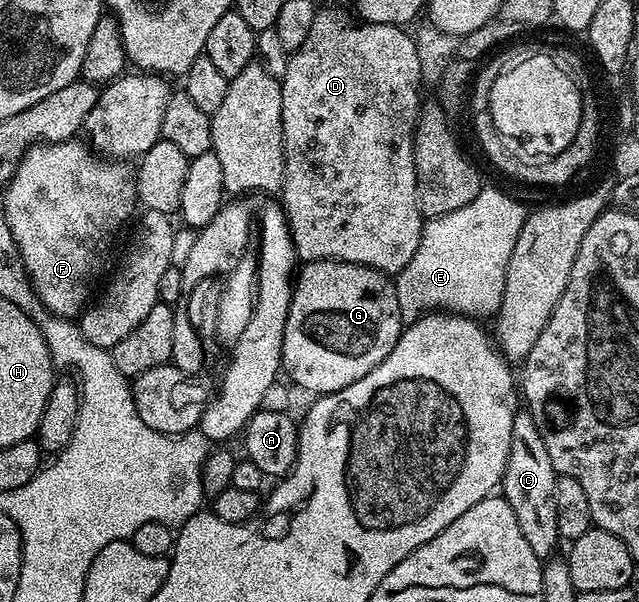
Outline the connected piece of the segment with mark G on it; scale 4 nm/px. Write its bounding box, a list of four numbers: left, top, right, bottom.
[282,258,398,394]

